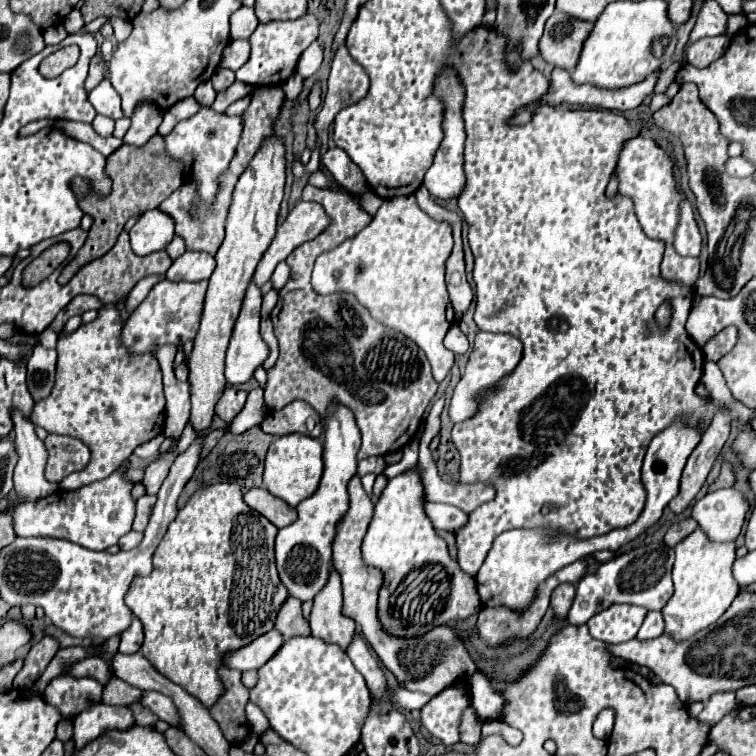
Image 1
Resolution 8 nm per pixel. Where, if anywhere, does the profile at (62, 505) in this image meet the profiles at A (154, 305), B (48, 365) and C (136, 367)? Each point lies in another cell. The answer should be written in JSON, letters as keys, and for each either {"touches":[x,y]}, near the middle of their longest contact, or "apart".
{"A":"apart","B":"apart","C":{"touches":[94,480]}}

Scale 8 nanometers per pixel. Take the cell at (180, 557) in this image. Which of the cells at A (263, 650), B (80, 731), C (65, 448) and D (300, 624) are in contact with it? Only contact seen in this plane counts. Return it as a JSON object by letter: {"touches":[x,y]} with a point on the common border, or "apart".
{"A":{"touches":[245,645]},"B":"apart","C":"apart","D":{"touches":[278,611]}}

